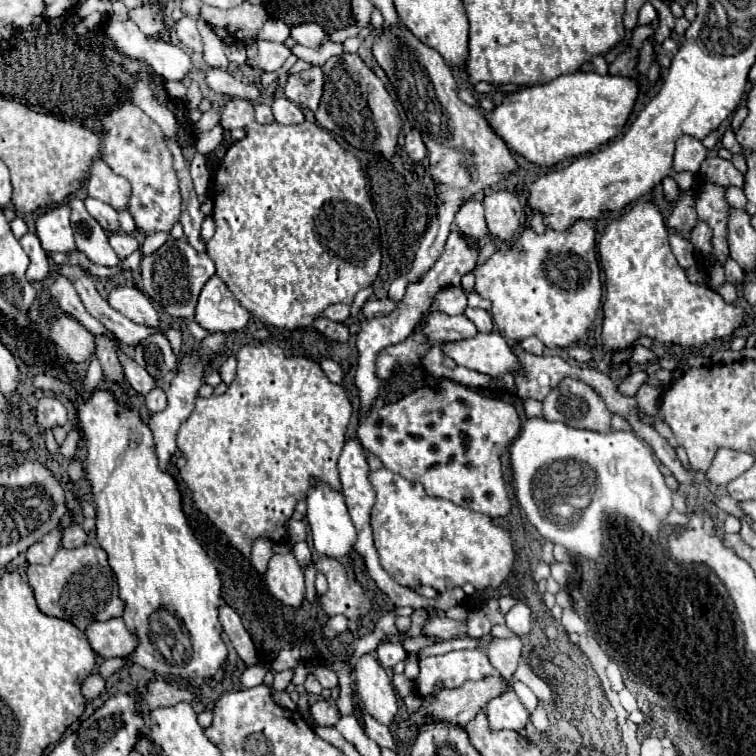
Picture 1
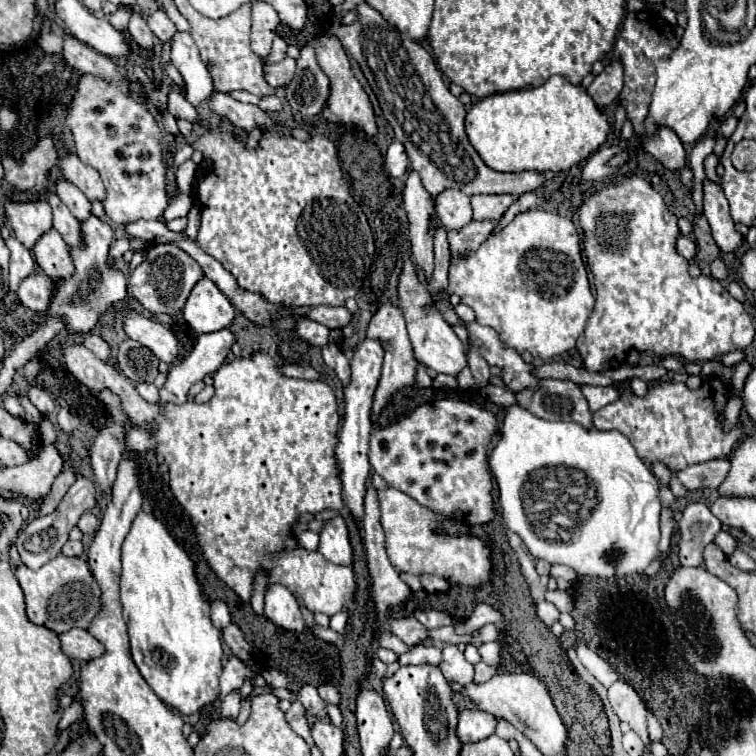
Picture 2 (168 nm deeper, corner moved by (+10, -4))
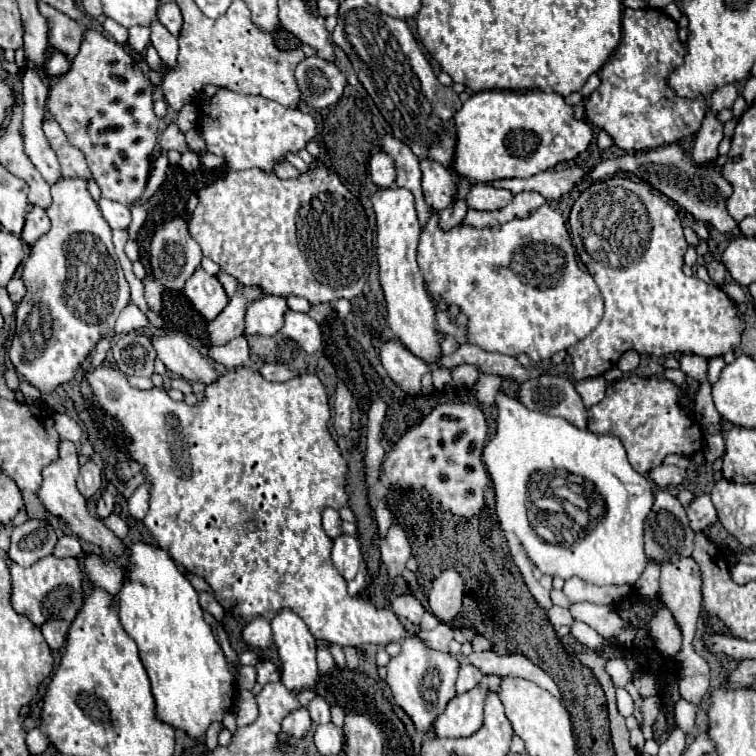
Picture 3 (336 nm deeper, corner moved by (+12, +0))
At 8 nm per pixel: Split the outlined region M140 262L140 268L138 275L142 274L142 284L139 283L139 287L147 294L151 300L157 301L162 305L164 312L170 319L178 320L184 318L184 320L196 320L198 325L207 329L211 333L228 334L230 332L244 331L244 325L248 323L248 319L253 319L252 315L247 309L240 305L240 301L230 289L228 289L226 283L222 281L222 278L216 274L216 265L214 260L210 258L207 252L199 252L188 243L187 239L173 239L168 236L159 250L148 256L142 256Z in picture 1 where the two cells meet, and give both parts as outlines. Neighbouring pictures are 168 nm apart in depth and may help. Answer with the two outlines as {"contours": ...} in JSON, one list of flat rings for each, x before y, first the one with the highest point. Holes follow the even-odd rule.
{"contours":[[[168,236,159,250,148,256,142,256,138,275,142,274,142,284,139,287,151,300,162,305,170,319,195,320,195,309,200,293,216,274,216,265,207,252,199,252,188,243,187,239,173,239]],[[218,275,210,277,209,281,204,285,195,309,195,320,198,325,207,329,211,333,228,334,230,332,244,331,244,325,248,323,248,319,253,319,252,315,247,309,240,305,240,301,230,289,228,289,226,283,222,281,222,278]]]}

